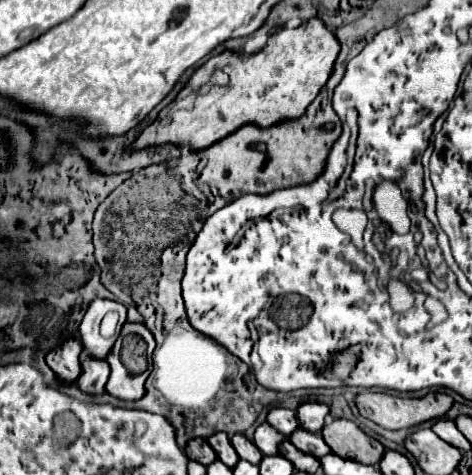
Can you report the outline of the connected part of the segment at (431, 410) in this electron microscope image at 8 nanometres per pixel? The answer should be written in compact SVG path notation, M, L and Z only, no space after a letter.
M363 392L357 396L359 414L385 430L413 428L433 418L443 418L453 406L447 394L431 392L423 398L399 398L379 392Z

